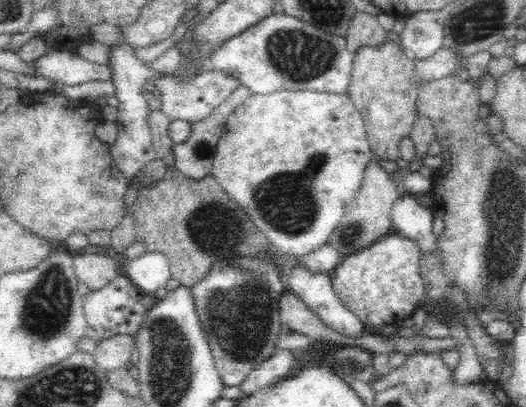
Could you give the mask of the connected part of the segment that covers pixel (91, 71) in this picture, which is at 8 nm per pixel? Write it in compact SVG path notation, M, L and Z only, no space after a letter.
M49 49L45 55L33 61L37 67L33 77L53 79L68 85L83 84L91 80L111 82L113 78L111 67L89 62L72 51Z

